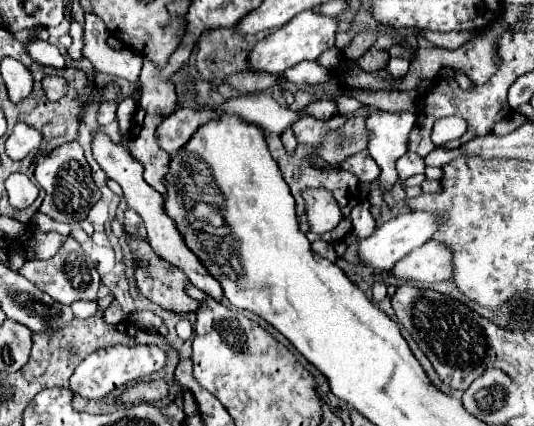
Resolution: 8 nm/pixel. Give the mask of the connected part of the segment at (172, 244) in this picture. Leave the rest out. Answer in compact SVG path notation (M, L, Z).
M96 133L94 139L92 139L92 155L96 159L96 163L106 171L106 175L110 179L114 179L122 191L124 191L124 199L128 203L130 209L134 209L142 219L144 219L144 225L146 225L146 231L148 231L148 239L150 239L150 245L154 249L154 253L166 261L170 261L172 265L176 265L178 269L182 269L186 273L186 277L198 287L202 289L206 295L214 297L216 301L222 301L224 299L224 293L222 293L222 285L208 273L208 269L198 261L198 257L188 249L186 241L182 241L182 235L178 233L178 227L174 225L174 221L166 215L164 211L164 195L158 193L156 189L152 189L144 179L142 179L142 163L136 161L130 151L120 145L120 143L114 143L106 133Z

